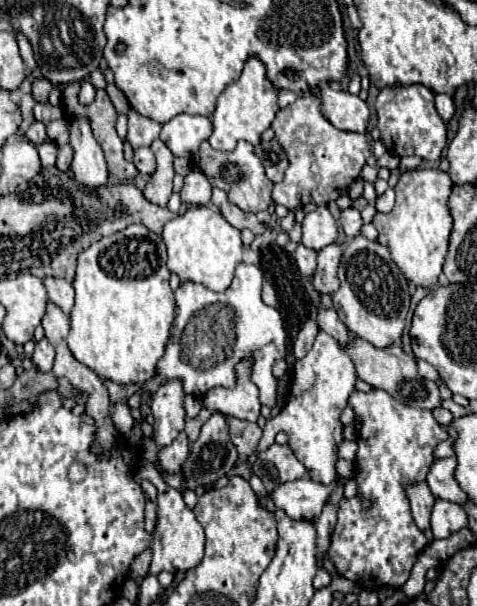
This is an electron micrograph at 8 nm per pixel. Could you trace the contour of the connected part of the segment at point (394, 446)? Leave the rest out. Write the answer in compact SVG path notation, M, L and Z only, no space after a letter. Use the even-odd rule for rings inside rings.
M355 390L349 396L349 406L355 412L355 420L361 422L355 458L355 482L359 494L355 498L339 500L329 558L333 560L337 574L355 582L359 588L401 588L421 550L429 544L425 534L415 526L403 486L409 484L409 480L425 480L429 464L435 460L435 446L447 440L449 434L437 424L431 410L401 404L385 390ZM361 500L369 500L369 508L361 508Z

